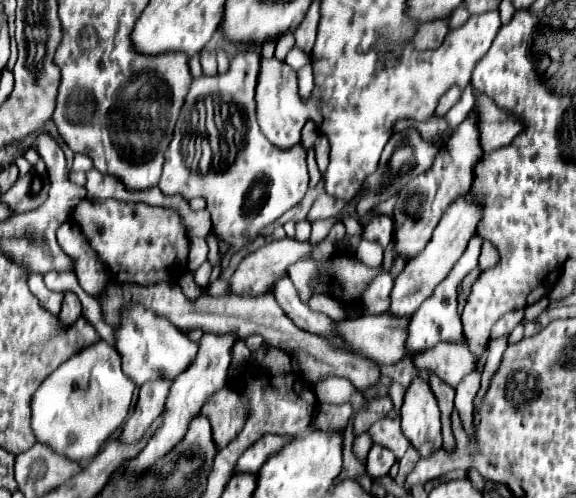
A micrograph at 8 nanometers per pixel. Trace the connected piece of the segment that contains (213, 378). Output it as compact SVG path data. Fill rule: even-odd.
M204 334L200 338L200 350L194 358L194 362L180 374L174 378L170 396L166 400L166 408L164 408L164 424L162 428L154 434L154 438L148 442L148 446L138 454L140 458L132 460L126 474L132 478L132 472L142 472L146 466L154 464L156 460L160 460L164 454L168 454L172 450L172 446L176 446L182 436L188 430L190 418L196 416L196 412L200 412L200 408L204 406L206 398L212 396L216 390L226 386L226 374L228 374L228 366L232 362L232 346L238 342L238 336L234 334Z

